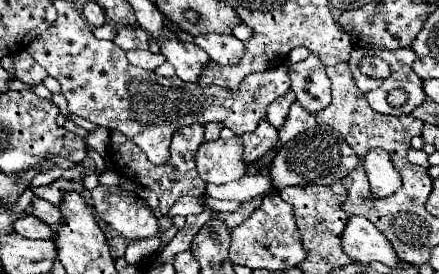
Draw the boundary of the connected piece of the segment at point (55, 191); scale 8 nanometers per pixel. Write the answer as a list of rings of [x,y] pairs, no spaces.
[[[56,179],[54,183],[50,185],[44,185],[44,187],[30,187],[34,191],[36,197],[40,199],[46,199],[48,203],[52,205],[60,205],[60,199],[64,197],[66,191],[82,191],[82,183],[78,181],[66,181],[66,179]]]

